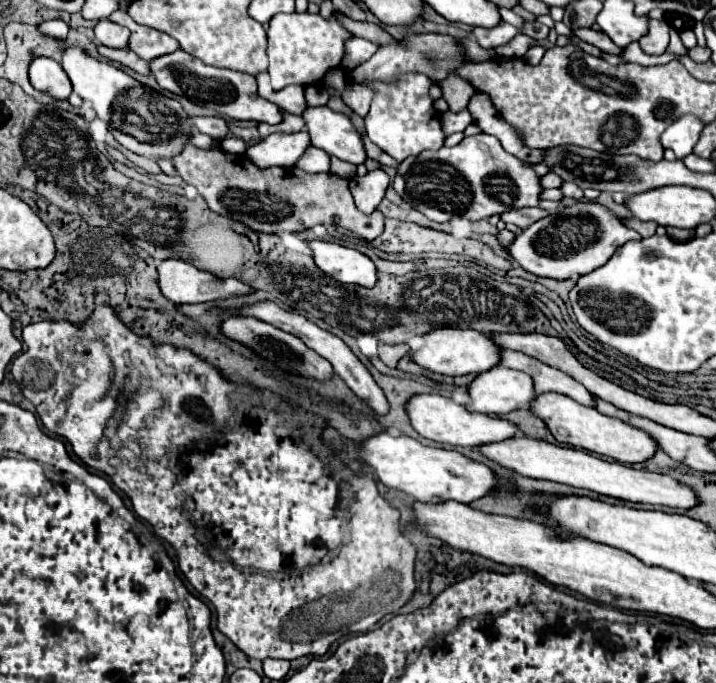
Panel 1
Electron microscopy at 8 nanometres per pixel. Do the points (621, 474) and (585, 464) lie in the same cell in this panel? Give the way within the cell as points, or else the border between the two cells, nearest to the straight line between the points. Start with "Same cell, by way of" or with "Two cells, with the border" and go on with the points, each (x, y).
Same cell, by way of (603, 476)

